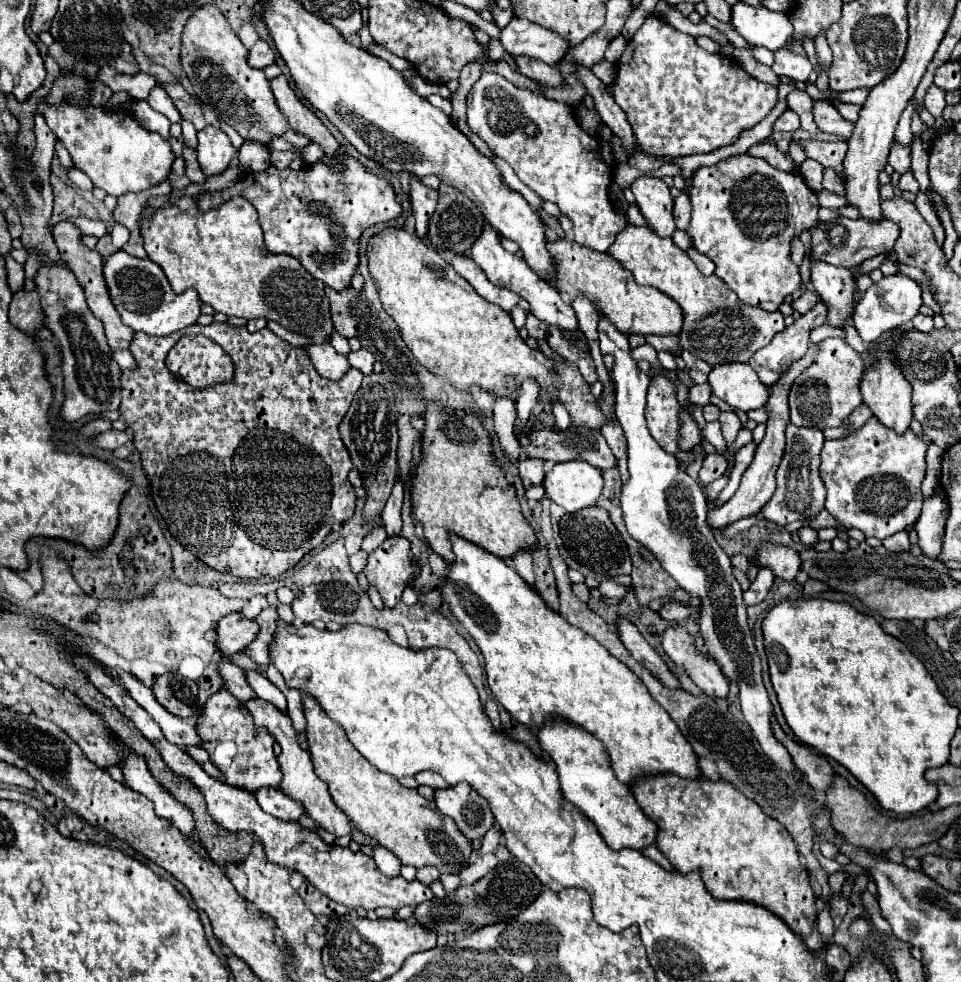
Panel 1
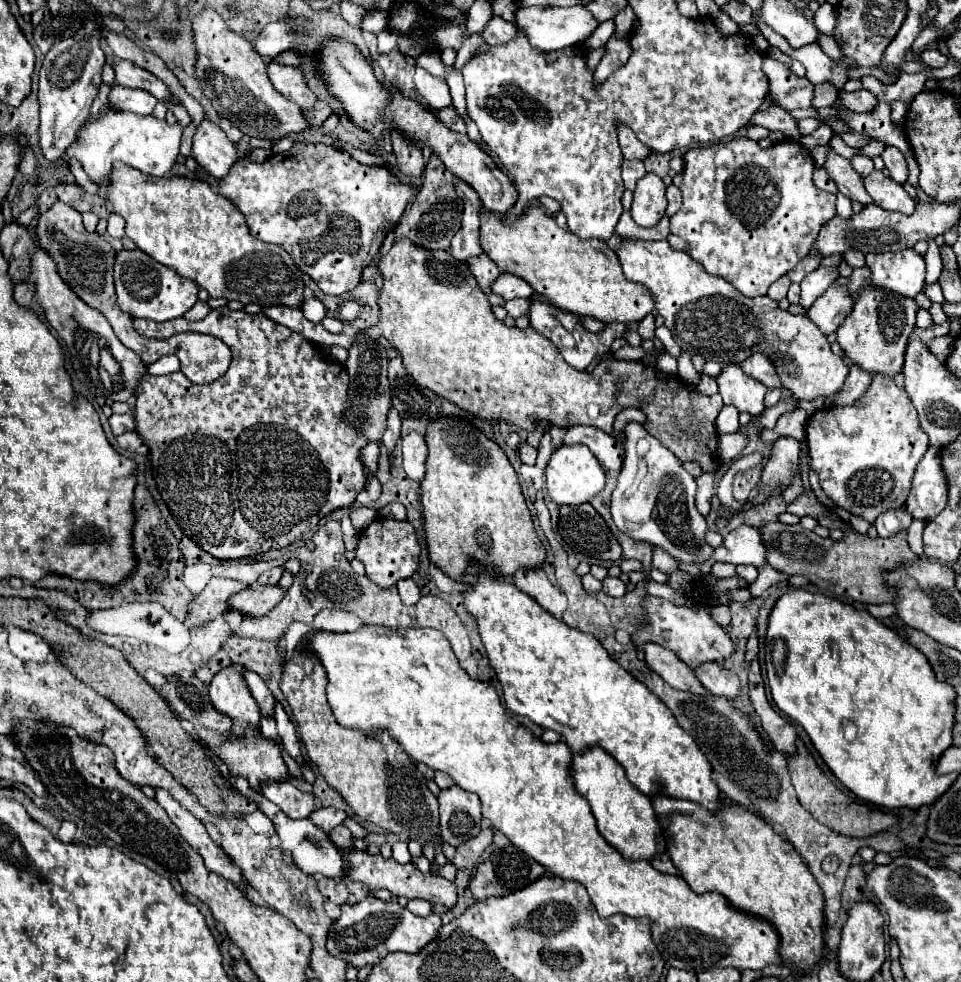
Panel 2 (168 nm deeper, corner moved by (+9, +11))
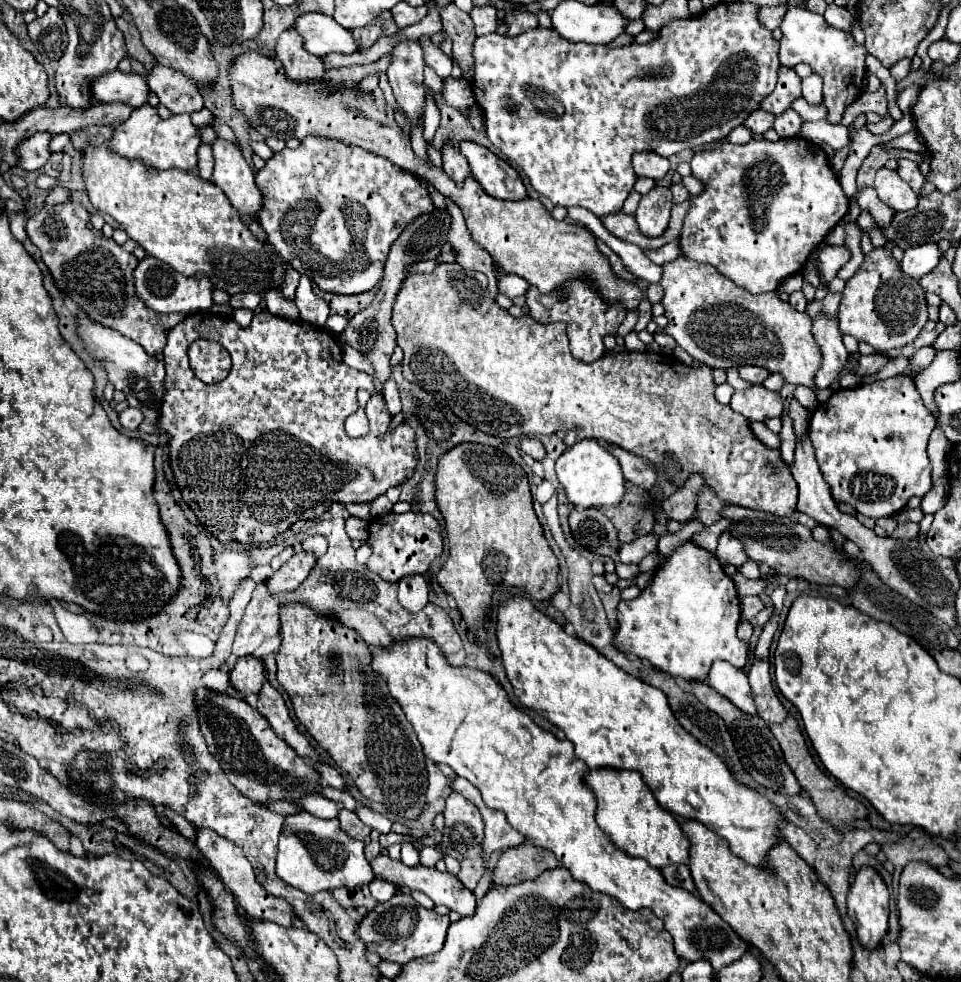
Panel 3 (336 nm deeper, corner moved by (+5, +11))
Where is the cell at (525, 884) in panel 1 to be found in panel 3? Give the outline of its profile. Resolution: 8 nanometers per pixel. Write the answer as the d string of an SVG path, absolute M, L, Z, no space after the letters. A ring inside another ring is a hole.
M526 840L524 844L502 852L496 868L492 870L492 886L512 886L524 880L534 880L542 872L556 866L558 860L552 856L552 852L536 848Z

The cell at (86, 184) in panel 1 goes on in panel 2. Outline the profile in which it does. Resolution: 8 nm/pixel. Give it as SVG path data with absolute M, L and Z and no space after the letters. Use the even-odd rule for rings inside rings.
M86 20L72 38L58 42L46 54L40 68L40 150L46 160L58 160L76 140L76 132L88 118L90 106L102 86L102 68L106 54L102 50L102 26Z

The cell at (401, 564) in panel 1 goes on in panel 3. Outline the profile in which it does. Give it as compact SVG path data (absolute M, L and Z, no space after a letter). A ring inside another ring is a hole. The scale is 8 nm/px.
M406 512L406 514L386 514L380 518L372 518L368 524L368 542L372 548L372 556L368 558L368 570L376 572L386 582L398 582L404 576L424 574L430 562L442 552L442 536L440 524L430 514Z

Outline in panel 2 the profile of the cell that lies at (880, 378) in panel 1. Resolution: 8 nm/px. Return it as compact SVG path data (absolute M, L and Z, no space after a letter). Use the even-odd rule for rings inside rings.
M864 284L854 298L852 312L844 318L844 324L836 330L838 344L846 352L852 364L862 366L864 370L878 374L884 372L894 376L902 370L904 352L910 334L916 328L916 312L918 304L914 298L908 296L892 296L892 292L884 292L880 288L872 288L872 284Z

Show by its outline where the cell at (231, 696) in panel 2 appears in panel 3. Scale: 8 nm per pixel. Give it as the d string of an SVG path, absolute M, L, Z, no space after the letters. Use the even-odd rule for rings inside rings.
M242 656L230 670L230 686L240 694L258 694L264 684L264 664L254 656Z

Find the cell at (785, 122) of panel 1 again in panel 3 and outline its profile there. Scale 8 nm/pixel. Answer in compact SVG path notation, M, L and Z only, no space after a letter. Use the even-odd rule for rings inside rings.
M758 108L756 112L752 112L752 116L748 116L748 120L744 122L744 126L748 126L756 134L764 134L764 132L772 130L774 118L776 116L770 116L770 112L764 112L762 108Z

